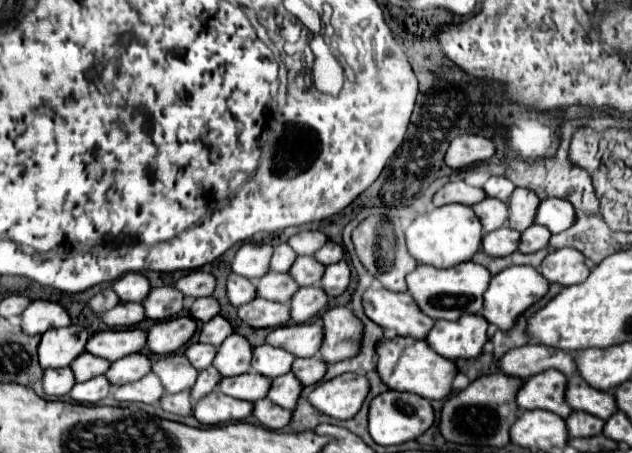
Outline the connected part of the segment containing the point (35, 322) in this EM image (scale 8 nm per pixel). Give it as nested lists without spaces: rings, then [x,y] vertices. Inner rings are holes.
[[[34,300],[30,308],[22,312],[22,330],[26,334],[42,334],[44,330],[70,326],[70,324],[72,324],[70,314],[66,312],[64,306],[56,302]]]

